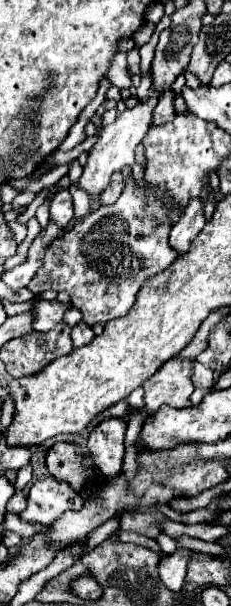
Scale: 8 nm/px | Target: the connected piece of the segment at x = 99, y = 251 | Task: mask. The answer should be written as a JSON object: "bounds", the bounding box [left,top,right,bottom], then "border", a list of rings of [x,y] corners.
{"bounds":[28,174,180,326],"border":[[[124,174],[124,182],[126,190],[114,204],[90,212],[48,246],[44,264],[28,286],[32,294],[66,290],[90,326],[128,314],[144,280],[166,270],[176,260],[174,250],[168,246],[168,234],[180,214],[172,208],[168,194],[136,182],[132,174]]]}

